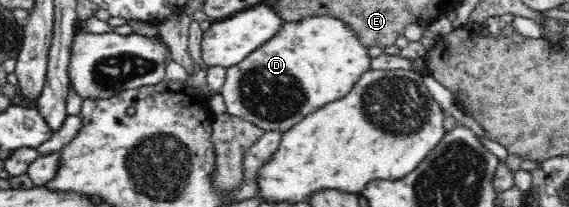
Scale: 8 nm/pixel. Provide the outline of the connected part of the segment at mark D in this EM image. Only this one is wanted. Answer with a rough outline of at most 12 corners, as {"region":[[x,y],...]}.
{"region":[[342,19],[284,22],[229,67],[226,113],[284,134],[371,69]]}

